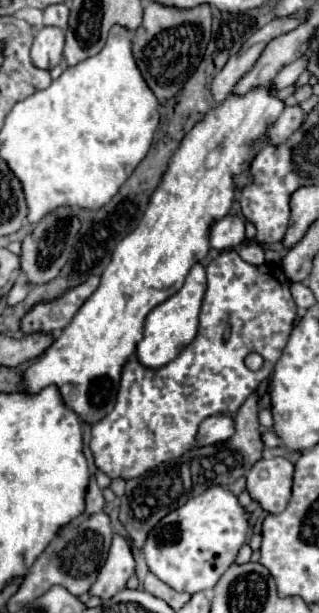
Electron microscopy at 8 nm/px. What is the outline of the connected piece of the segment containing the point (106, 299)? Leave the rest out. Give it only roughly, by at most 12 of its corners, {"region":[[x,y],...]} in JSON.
{"region":[[227,96],[169,160],[53,346],[23,374],[85,424],[113,412],[145,316],[209,252],[265,128]]}

